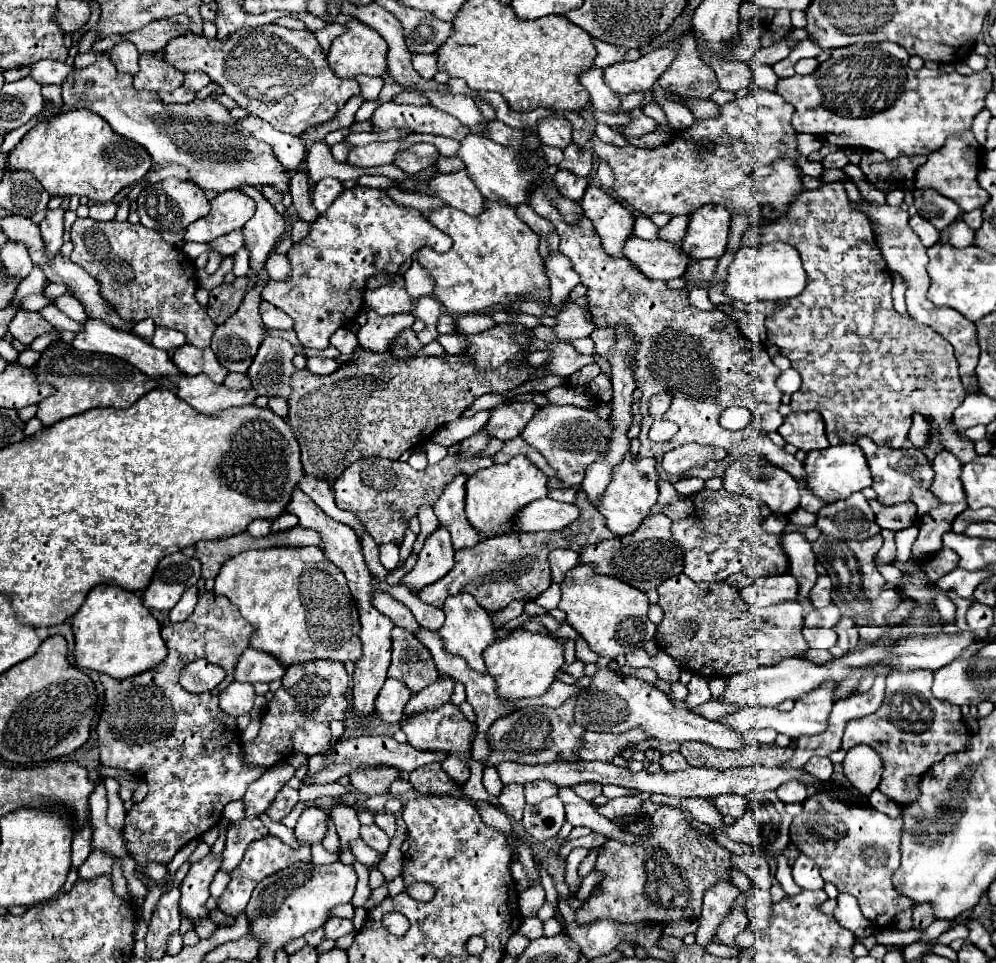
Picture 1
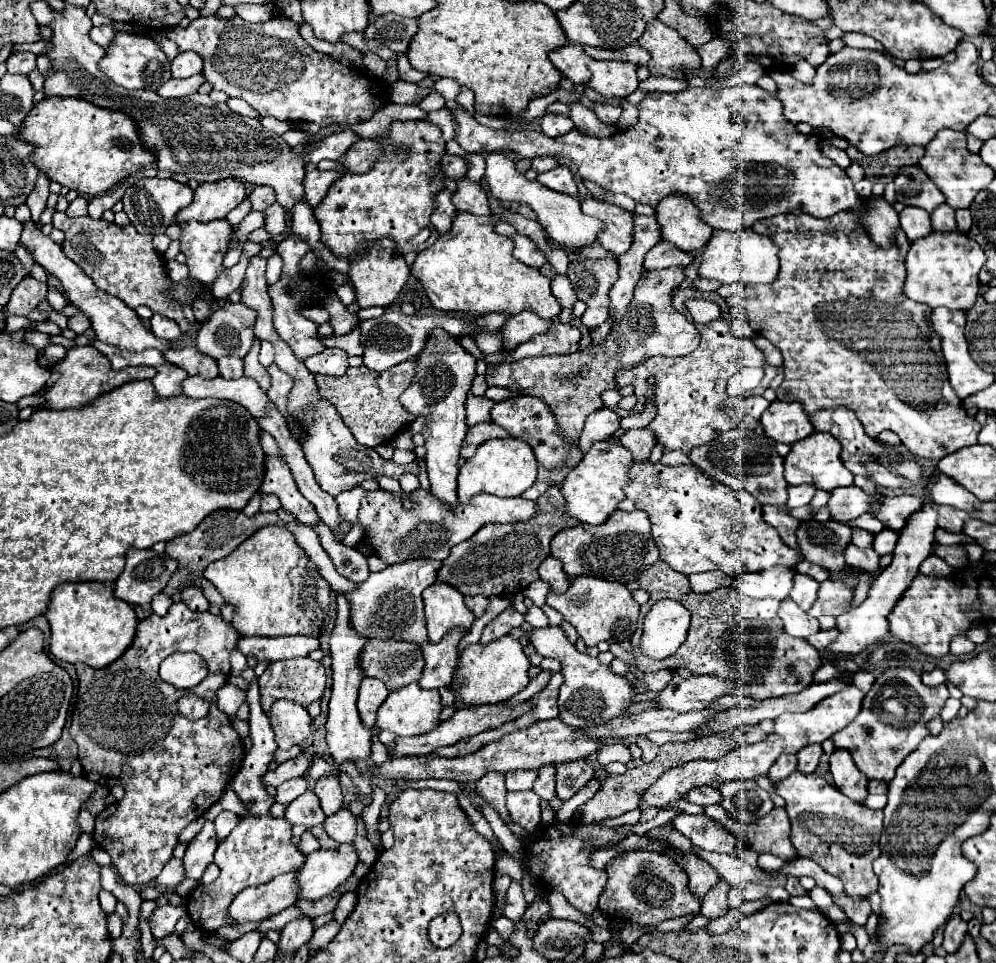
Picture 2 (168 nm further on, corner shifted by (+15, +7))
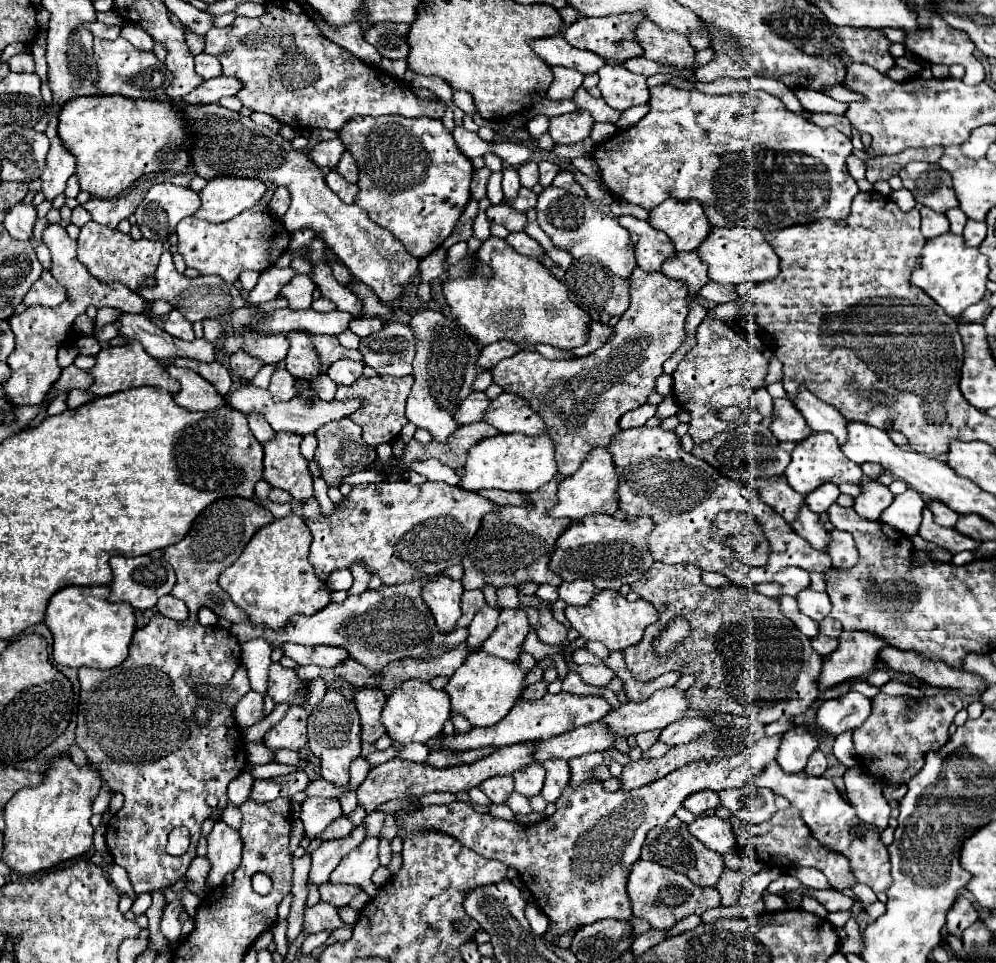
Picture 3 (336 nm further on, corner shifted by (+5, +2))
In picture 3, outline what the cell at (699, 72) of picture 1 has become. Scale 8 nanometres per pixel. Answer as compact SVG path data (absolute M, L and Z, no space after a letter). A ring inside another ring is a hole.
M651 20L637 26L637 42L645 50L645 58L655 60L663 66L695 70L695 48L689 44L685 34L659 30Z

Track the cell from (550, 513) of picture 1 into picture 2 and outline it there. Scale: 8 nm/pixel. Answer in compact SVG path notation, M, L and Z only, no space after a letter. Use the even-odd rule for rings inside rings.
M383 489L367 491L361 499L357 523L363 527L367 543L373 547L373 553L381 557L387 565L397 565L407 559L447 559L453 545L469 539L485 523L515 523L527 521L533 517L535 501L521 497L495 497L479 493L471 497L467 505L445 505L437 501L429 489L415 489L409 493L413 503L411 509L403 509L403 497L407 493L389 493Z

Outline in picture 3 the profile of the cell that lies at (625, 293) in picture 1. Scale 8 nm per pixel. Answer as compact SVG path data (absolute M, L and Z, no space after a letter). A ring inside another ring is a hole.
M713 308L707 310L707 316L697 328L695 348L679 362L677 370L673 372L673 396L691 416L689 436L695 444L703 444L715 434L721 434L723 430L737 428L739 422L735 422L735 426L725 424L717 418L717 412L723 406L739 406L741 410L749 408L753 390L767 386L765 378L769 360L735 330L731 330L723 320L711 316Z

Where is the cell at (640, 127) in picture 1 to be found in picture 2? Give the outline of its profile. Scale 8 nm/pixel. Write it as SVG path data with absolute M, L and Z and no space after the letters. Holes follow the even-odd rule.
M595 101L595 103L591 103L591 109L603 123L609 123L609 125L615 125L621 115L621 105L609 105L609 103Z

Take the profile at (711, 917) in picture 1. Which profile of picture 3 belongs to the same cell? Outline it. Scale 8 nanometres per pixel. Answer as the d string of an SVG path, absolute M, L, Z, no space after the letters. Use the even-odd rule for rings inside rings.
M671 818L665 826L657 826L653 828L649 834L647 834L647 840L643 844L643 850L641 850L641 858L643 860L653 860L657 864L663 864L667 868L673 868L681 874L685 874L693 884L697 886L709 886L709 888L715 888L715 884L719 882L719 876L723 874L725 870L725 862L723 862L723 856L705 848L695 836L691 836L687 832L687 824L681 822L679 818Z

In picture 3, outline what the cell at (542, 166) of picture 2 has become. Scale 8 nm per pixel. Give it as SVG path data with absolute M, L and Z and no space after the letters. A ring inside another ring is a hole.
M539 162L539 172L541 172L541 180L539 182L541 182L543 188L547 188L547 186L551 186L553 178L557 176L559 166L555 162Z

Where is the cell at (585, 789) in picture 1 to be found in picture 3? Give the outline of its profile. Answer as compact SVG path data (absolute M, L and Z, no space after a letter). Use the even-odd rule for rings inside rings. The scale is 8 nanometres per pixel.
M583 754L577 758L569 760L569 768L571 768L571 780L569 784L579 788L591 780L595 780L595 768L603 764L603 756L601 754Z

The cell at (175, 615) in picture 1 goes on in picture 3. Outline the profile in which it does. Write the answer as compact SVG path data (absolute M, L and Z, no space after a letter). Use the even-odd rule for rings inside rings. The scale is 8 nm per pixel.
M171 594L159 598L157 610L159 610L163 616L173 618L173 620L183 620L183 618L187 618L187 606L185 606L179 598L175 598L175 596L171 596Z

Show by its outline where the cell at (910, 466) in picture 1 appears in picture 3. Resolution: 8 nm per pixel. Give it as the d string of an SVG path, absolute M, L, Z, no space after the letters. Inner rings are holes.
M803 386L799 388L799 396L795 400L795 406L805 416L812 432L829 432L837 438L839 444L843 444L847 440L847 422L849 420L843 418L843 414L839 414L831 404L815 398Z

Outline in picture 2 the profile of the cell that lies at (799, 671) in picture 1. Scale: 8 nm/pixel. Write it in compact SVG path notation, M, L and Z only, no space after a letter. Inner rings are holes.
M677 673L669 685L657 693L651 703L655 709L671 709L677 713L687 713L693 709L705 709L709 701L729 695L733 691L731 681L721 681L709 675L693 675L689 679L679 677Z

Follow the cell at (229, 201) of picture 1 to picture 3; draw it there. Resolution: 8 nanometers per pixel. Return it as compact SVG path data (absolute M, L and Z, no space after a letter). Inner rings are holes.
M213 178L199 192L201 208L193 214L199 220L223 222L255 206L265 194L259 178Z

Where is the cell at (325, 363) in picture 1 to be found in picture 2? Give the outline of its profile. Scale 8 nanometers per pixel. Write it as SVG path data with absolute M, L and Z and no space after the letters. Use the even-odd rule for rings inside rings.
M325 349L319 355L309 357L309 361L305 361L305 367L311 373L341 377L349 365L347 365L347 355L343 353L343 349Z

